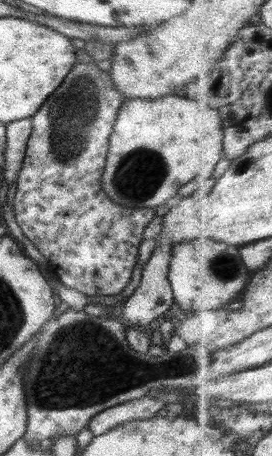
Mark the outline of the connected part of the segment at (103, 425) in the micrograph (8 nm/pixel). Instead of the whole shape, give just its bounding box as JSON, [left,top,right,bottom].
[88,395,163,436]

